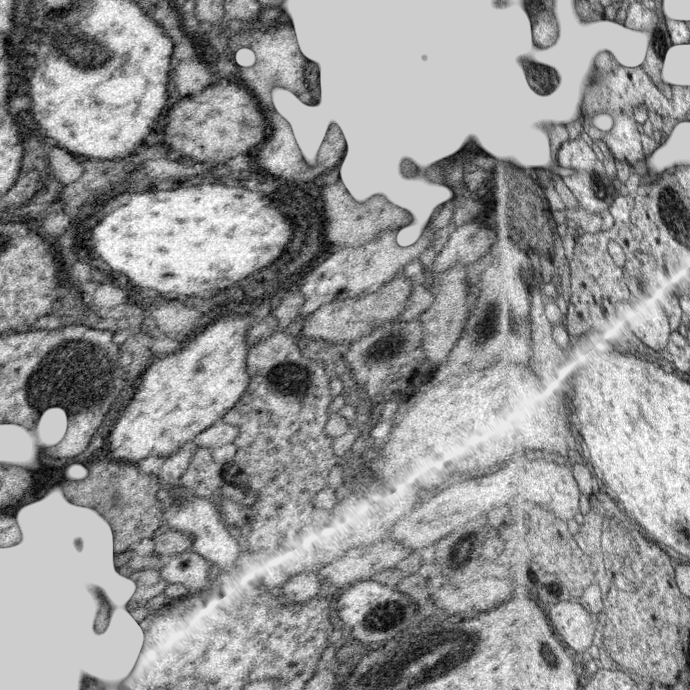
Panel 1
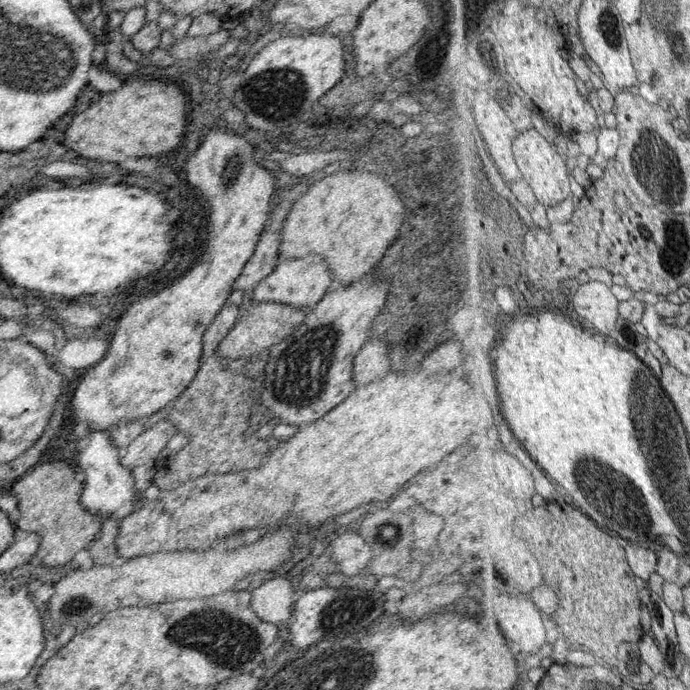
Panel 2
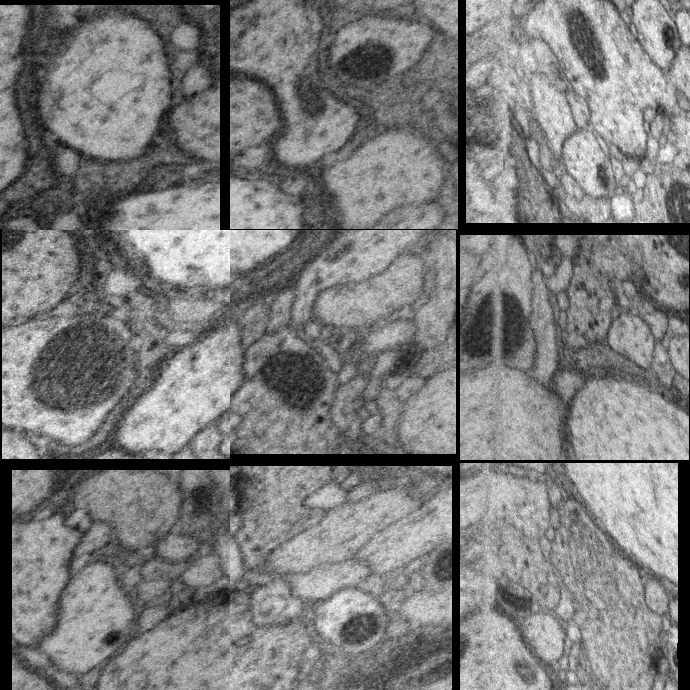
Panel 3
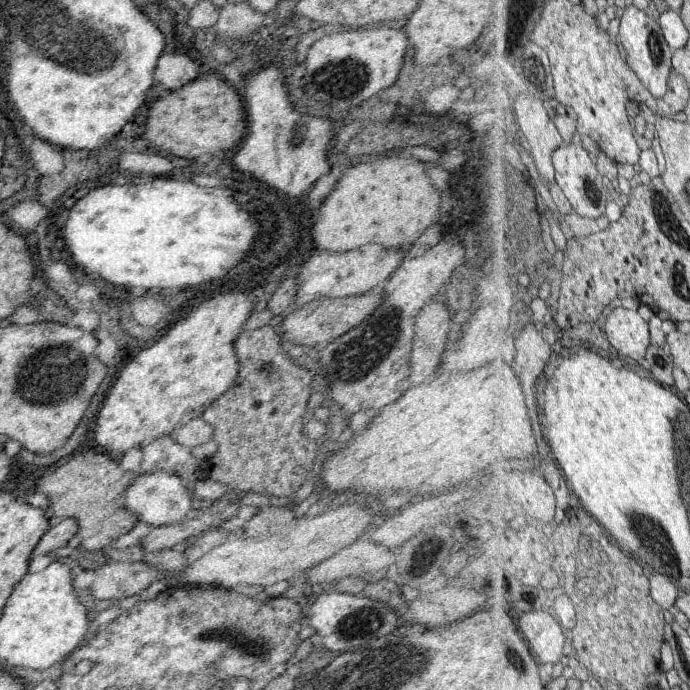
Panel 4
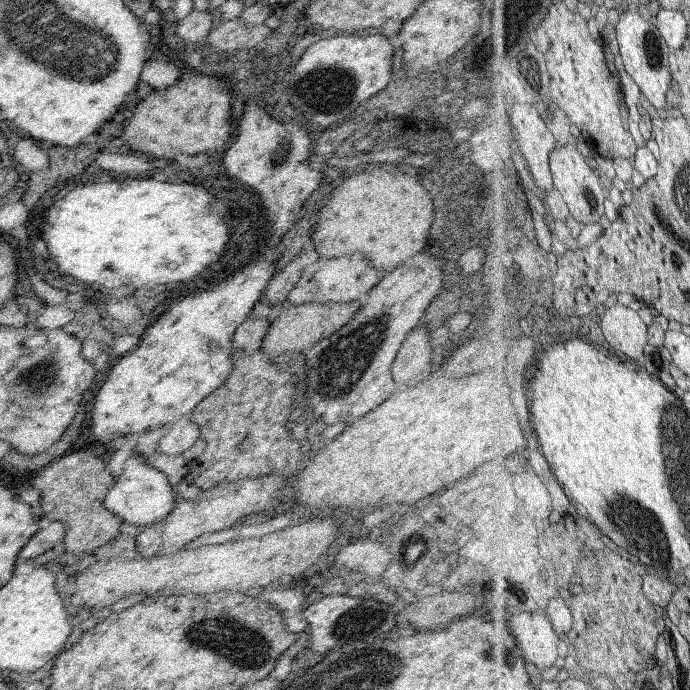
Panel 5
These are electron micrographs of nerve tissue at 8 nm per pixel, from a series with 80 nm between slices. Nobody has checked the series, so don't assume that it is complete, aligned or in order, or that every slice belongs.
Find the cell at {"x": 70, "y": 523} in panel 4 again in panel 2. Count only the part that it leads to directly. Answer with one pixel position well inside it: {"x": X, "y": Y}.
{"x": 25, "y": 547}

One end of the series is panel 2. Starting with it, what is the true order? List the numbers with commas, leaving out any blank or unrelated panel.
2, 5, 4, 1, 3

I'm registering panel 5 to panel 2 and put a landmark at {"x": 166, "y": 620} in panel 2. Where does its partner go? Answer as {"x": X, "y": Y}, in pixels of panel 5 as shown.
{"x": 174, "y": 619}

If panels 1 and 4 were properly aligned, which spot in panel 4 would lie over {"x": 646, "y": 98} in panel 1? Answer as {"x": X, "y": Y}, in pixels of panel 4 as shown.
{"x": 644, "y": 100}

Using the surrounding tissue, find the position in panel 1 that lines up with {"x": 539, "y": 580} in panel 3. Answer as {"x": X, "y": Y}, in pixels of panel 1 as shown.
{"x": 573, "y": 567}

